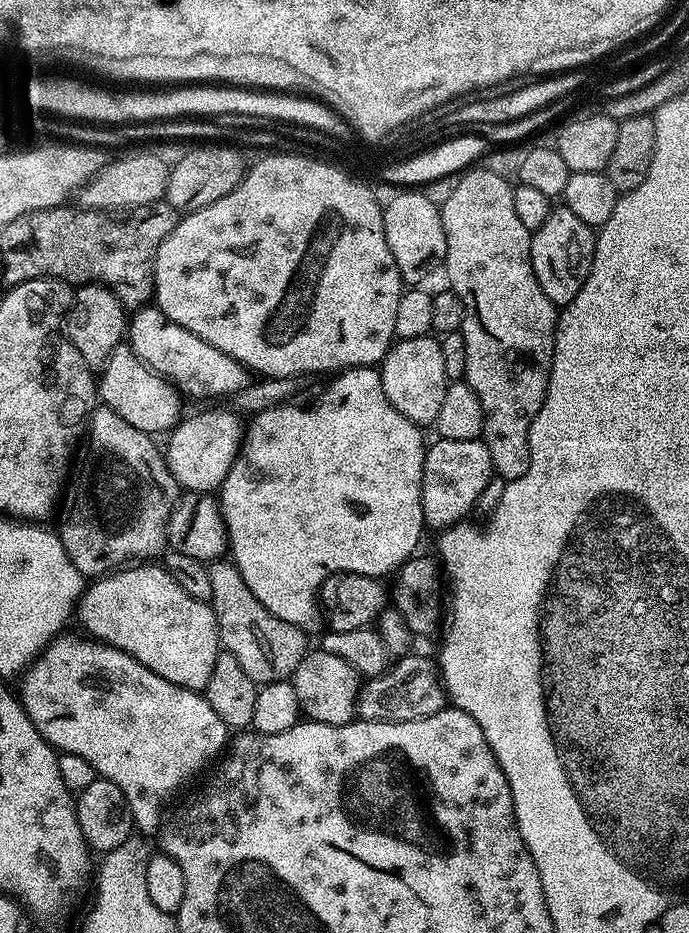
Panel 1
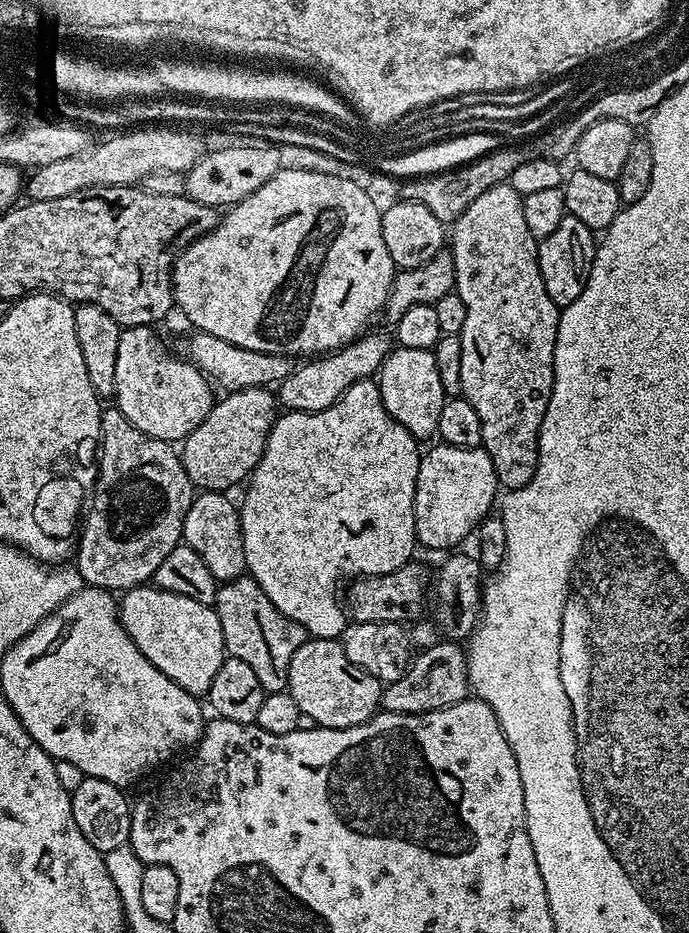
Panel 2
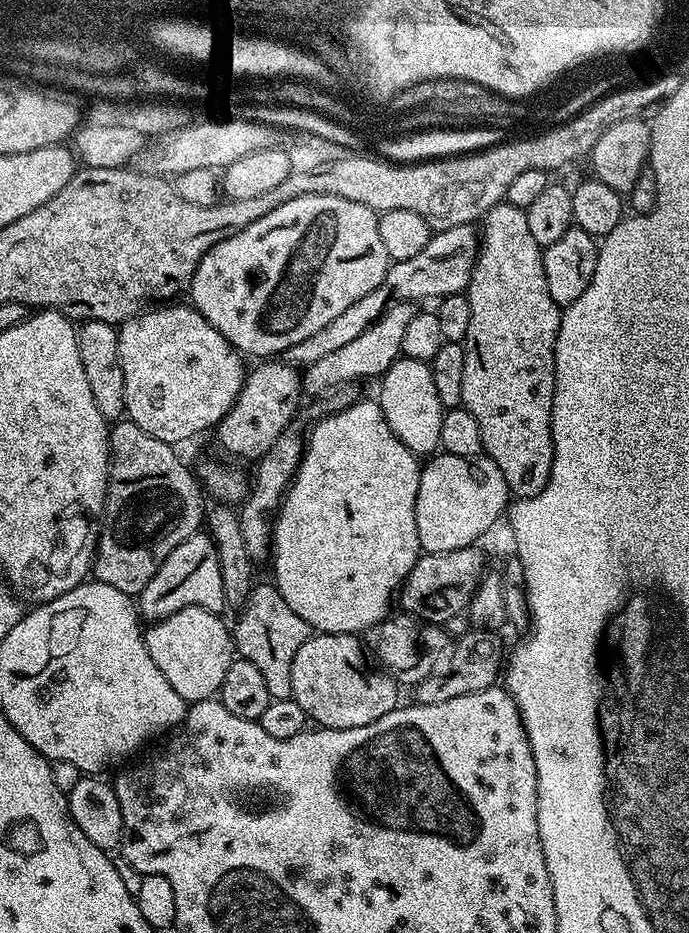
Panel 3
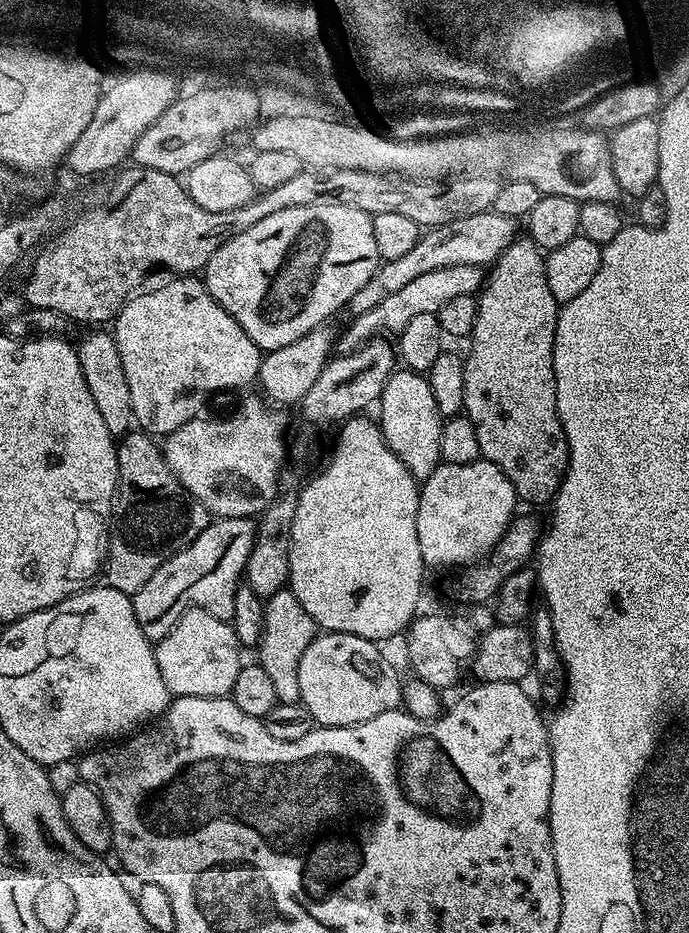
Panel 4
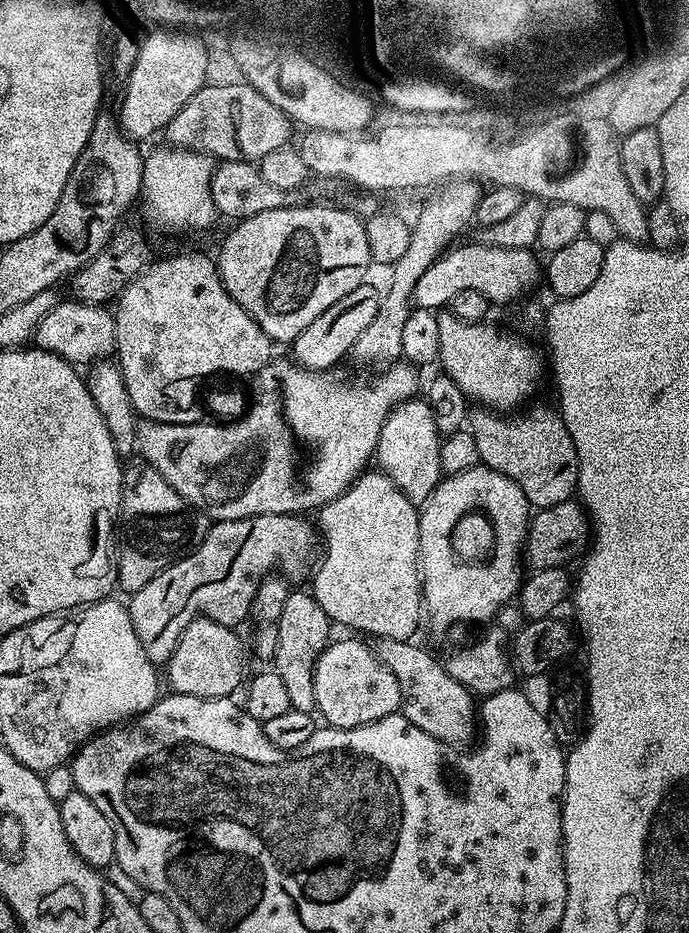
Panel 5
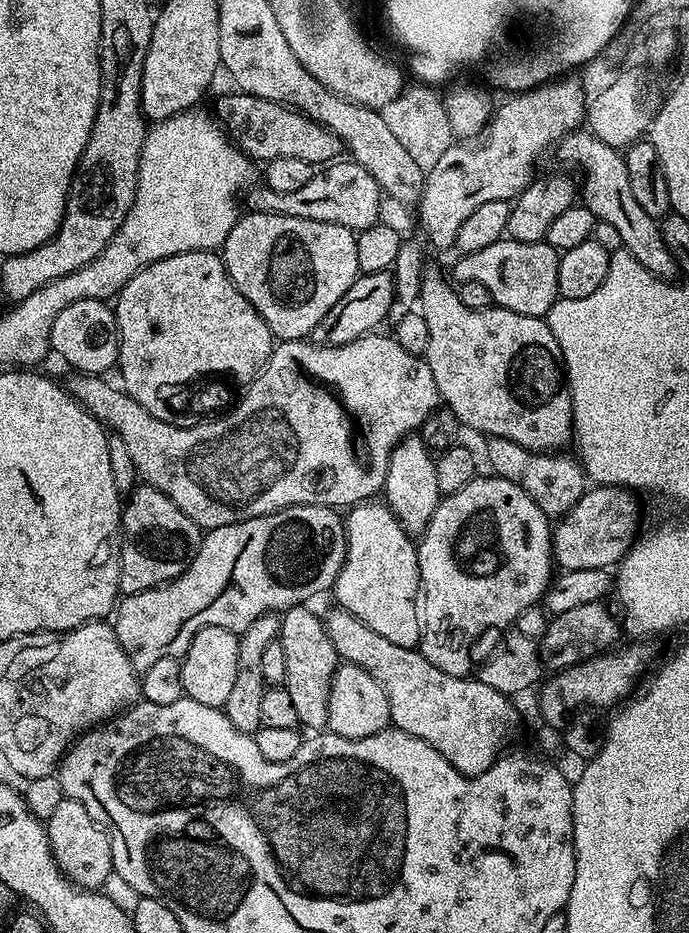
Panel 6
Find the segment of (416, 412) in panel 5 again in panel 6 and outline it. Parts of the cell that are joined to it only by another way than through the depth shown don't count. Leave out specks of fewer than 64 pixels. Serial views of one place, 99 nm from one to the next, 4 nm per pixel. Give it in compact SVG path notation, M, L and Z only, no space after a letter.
M419 435L404 437L399 446L390 454L388 469L382 489L383 503L400 519L400 524L409 536L419 537L426 530L442 494L438 490L438 470L433 453L420 441Z

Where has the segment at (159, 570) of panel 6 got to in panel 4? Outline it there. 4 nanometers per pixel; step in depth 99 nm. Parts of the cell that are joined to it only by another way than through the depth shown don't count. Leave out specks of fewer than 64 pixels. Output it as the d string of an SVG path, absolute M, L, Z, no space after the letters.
M133 430L128 435L119 437L116 450L118 474L114 511L110 517L108 533L106 584L107 587L129 594L142 590L142 586L146 586L146 582L154 578L158 566L162 566L175 552L181 552L187 544L194 542L194 538L198 538L198 534L202 534L202 530L206 530L206 526L210 523L208 509L180 485L180 479L173 474L166 462L161 445L155 442L157 443L149 433Z

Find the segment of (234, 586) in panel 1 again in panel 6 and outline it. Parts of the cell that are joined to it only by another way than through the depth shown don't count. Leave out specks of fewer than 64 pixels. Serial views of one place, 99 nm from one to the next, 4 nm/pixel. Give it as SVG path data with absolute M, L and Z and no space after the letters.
M297 606L295 608L289 608L287 611L280 616L280 634L278 637L280 641L280 645L282 646L282 650L286 653L286 674L284 675L284 682L282 687L286 690L290 690L290 698L294 701L294 710L298 714L298 718L300 719L300 724L303 727L308 727L312 729L308 730L324 730L328 727L328 715L330 714L330 686L332 685L332 676L336 673L336 669L338 667L338 657L336 651L334 650L334 642L330 638L327 631L324 629L323 621L321 617L318 615L315 616L314 613L308 609L308 606Z

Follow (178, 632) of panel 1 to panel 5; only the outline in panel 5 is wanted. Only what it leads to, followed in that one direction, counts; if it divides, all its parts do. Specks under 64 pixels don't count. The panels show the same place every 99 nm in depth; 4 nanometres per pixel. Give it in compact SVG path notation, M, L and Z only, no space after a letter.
M197 616L195 620L192 620L191 622L188 623L186 626L186 630L182 630L182 634L178 638L178 642L174 646L174 650L172 651L172 656L170 659L166 661L166 668L168 668L168 684L173 693L178 696L197 696L198 698L206 698L209 700L210 698L214 698L215 696L222 696L225 698L231 697L233 695L232 691L235 690L236 687L239 686L240 684L240 679L241 684L242 681L245 679L244 676L244 652L246 656L246 648L244 645L244 648L242 645L240 645L240 640L238 637L235 636L233 629L229 627L229 625L226 624L219 624L218 622L214 622L213 620L210 619L209 616Z

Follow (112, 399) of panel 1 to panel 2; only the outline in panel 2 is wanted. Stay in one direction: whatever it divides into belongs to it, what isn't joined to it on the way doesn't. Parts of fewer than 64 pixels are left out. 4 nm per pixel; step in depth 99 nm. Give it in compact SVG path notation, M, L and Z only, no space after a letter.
M151 327L126 328L121 331L118 338L118 362L114 362L114 404L129 422L142 430L142 434L150 434L159 440L180 442L204 421L206 414L210 414L214 403L214 388L208 377L187 359L179 360L171 356L164 349L163 342L152 332L155 331Z

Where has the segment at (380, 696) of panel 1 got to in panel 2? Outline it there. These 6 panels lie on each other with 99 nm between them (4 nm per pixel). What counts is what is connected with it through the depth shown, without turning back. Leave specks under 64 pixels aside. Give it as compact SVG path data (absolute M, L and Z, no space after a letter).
M441 639L440 642L429 648L417 651L408 665L406 674L394 682L383 685L382 708L385 712L394 714L410 714L415 712L437 712L439 708L445 708L451 704L457 704L469 699L470 685L468 683L468 658L465 649L457 641Z

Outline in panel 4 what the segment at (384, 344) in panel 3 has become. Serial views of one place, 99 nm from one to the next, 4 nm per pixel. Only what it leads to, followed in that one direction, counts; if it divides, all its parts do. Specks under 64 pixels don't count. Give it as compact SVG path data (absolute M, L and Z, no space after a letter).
M446 266L442 270L430 270L429 273L414 278L414 282L408 283L407 286L394 290L394 294L386 294L386 298L382 298L378 306L366 310L366 314L351 317L352 325L341 336L339 333L335 337L335 351L345 356L362 347L367 340L383 337L388 332L399 334L408 325L410 318L415 318L417 314L436 314L438 310L442 310L442 306L446 306L446 302L450 302L450 298L459 298L461 294L476 296L481 291L485 279L486 272L481 266Z

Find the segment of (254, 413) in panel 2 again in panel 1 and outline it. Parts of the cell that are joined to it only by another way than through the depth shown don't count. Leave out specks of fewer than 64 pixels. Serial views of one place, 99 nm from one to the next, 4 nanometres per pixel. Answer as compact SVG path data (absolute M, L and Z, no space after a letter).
M216 408L213 412L200 412L189 420L188 417L181 419L167 433L168 445L165 443L162 448L164 461L168 463L170 474L181 489L215 493L223 484L226 474L230 474L230 466L236 461L242 443L241 433L236 433L237 413L232 412L227 412L224 408Z

